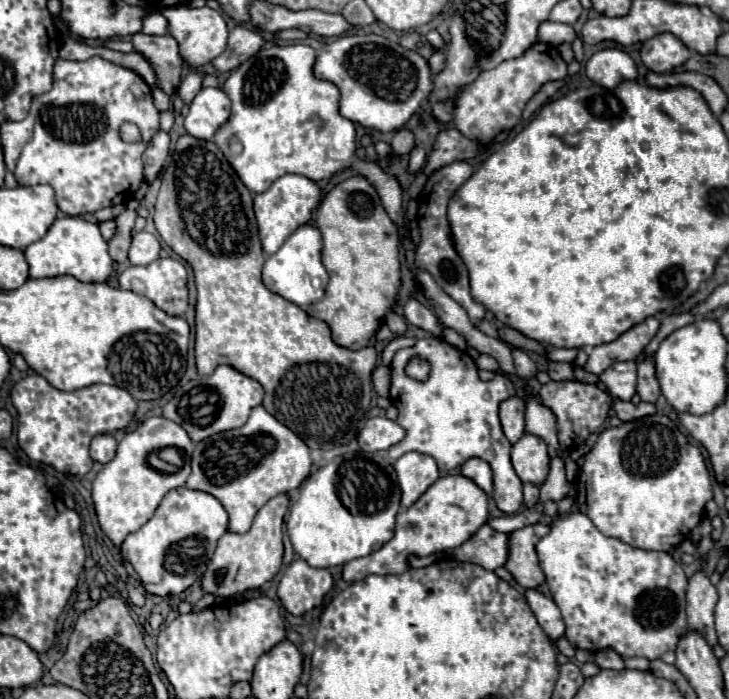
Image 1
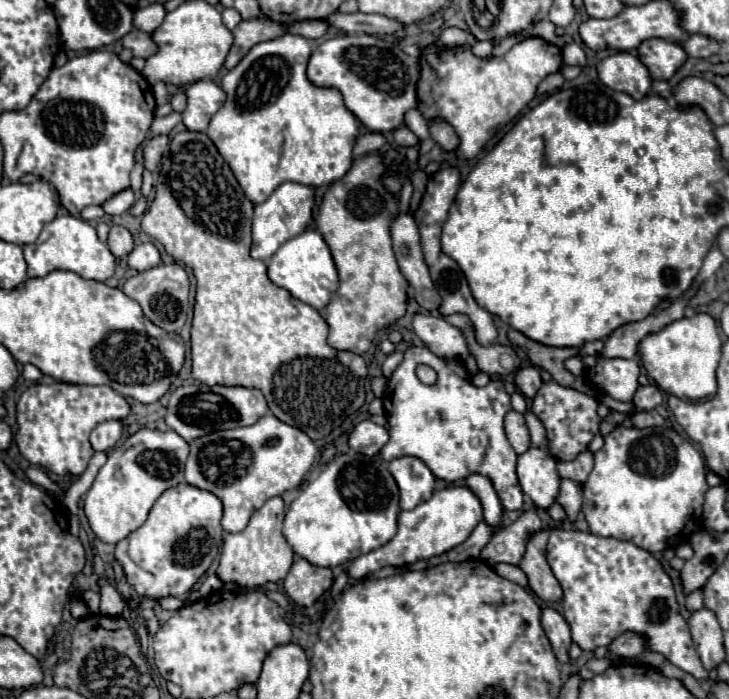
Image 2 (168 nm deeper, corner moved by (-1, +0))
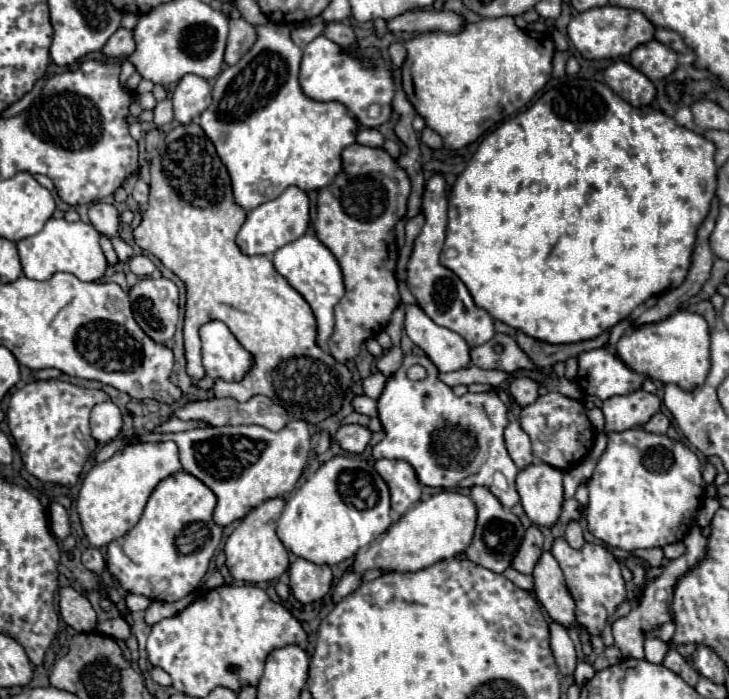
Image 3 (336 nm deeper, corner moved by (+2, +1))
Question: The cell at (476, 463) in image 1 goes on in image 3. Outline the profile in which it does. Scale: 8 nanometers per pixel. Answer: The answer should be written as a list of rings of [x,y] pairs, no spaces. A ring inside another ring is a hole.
[[[472,486],[470,496],[478,508],[478,524],[476,524],[474,540],[466,550],[466,558],[470,558],[472,562],[476,562],[476,564],[480,564],[492,572],[502,574],[506,568],[510,568],[512,554],[516,552],[520,538],[524,536],[524,526],[510,510],[506,510],[500,504],[500,500],[486,486]]]

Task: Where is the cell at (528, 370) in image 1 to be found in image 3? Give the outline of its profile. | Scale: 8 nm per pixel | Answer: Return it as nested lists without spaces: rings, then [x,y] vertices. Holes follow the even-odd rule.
[[[516,376],[510,382],[510,394],[516,400],[516,404],[528,406],[528,404],[532,404],[538,398],[538,384],[532,378]]]

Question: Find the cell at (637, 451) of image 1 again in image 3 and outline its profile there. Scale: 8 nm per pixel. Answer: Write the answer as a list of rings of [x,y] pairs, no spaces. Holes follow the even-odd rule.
[[[640,428],[624,432],[608,432],[608,446],[600,456],[590,480],[588,480],[588,508],[586,522],[594,538],[612,548],[638,550],[638,548],[662,548],[672,542],[680,542],[704,500],[704,480],[700,474],[698,456],[682,442],[668,438],[666,434],[650,434]]]

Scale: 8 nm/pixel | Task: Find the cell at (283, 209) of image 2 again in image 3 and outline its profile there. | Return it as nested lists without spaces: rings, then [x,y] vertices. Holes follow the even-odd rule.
[[[288,186],[278,198],[260,204],[258,208],[248,212],[246,222],[242,224],[236,244],[238,248],[246,254],[246,256],[258,256],[258,254],[274,254],[274,250],[278,250],[280,246],[294,242],[296,238],[300,238],[306,228],[308,228],[308,214],[310,208],[310,200],[308,194],[296,186]]]

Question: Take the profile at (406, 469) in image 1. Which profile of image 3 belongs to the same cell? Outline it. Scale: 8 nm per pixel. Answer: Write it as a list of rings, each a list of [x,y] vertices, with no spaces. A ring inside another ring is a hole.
[[[378,460],[376,470],[390,488],[394,512],[404,514],[412,504],[420,500],[422,484],[406,460]]]

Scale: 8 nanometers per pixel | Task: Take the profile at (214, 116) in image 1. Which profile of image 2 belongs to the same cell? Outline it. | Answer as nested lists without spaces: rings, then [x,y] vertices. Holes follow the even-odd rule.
[[[209,79],[187,85],[187,107],[181,119],[189,131],[207,131],[211,117],[225,103],[225,91]]]

